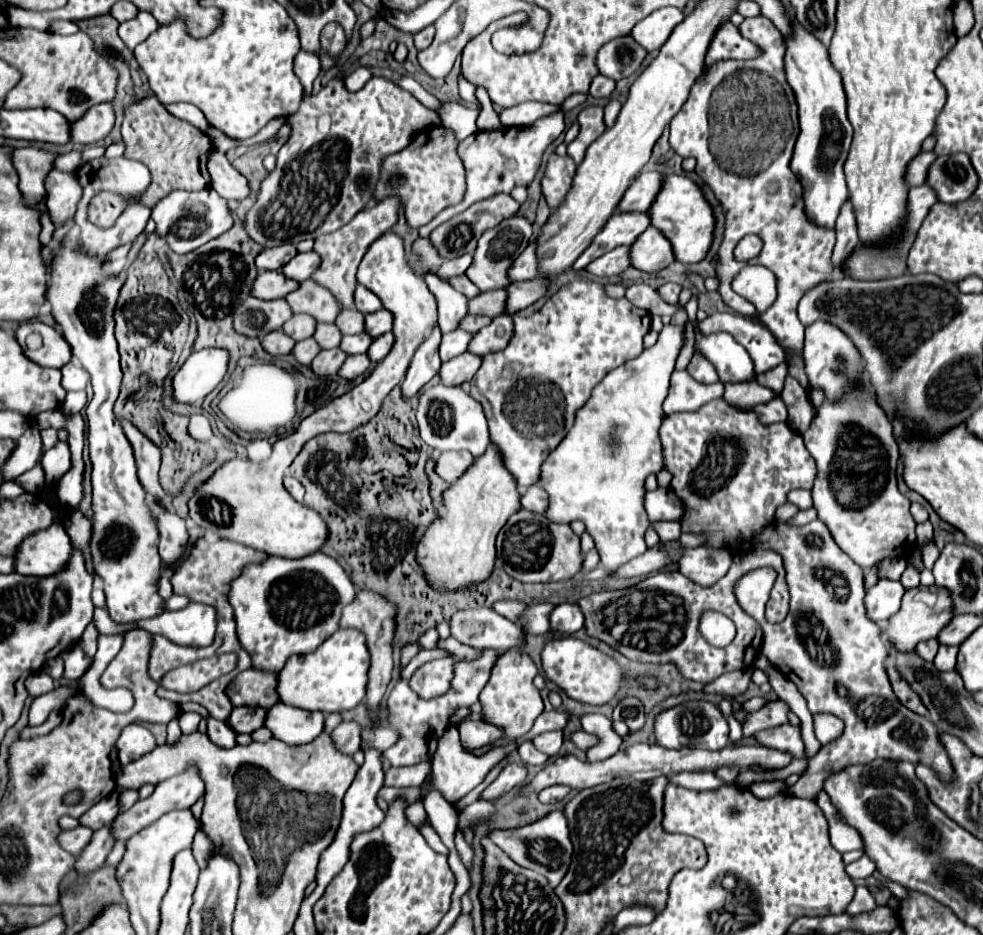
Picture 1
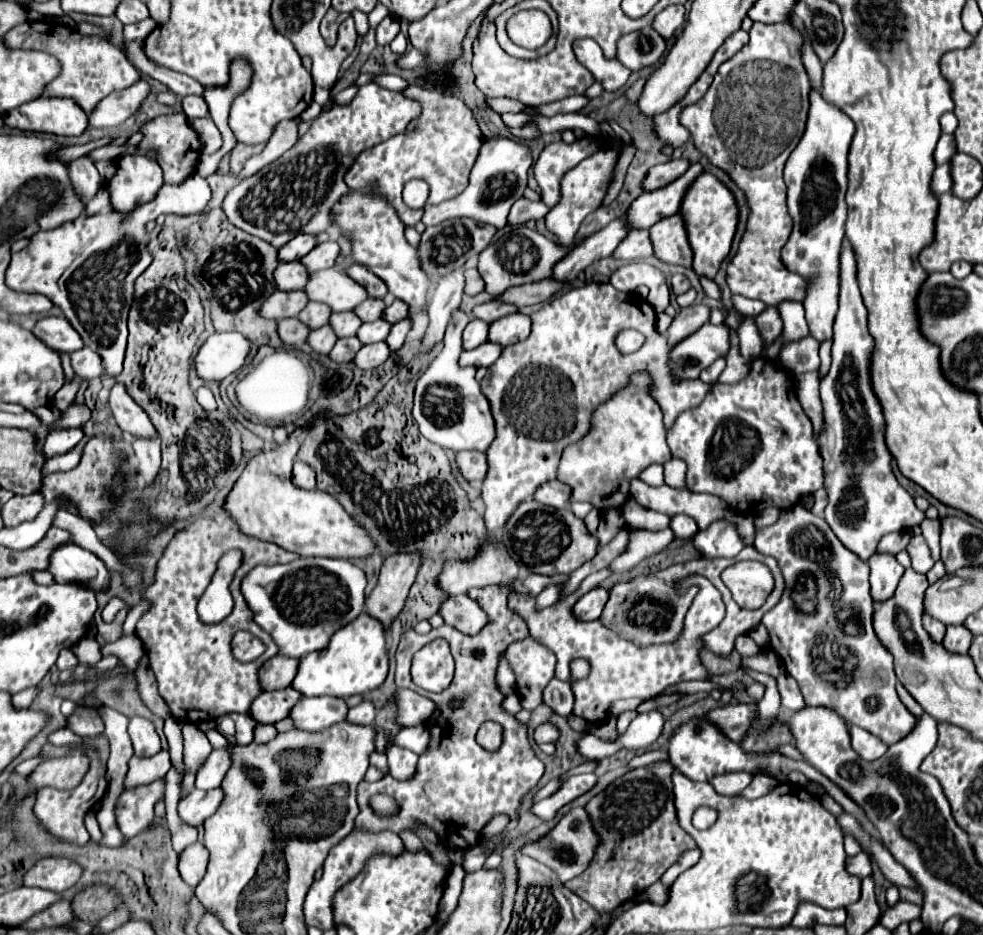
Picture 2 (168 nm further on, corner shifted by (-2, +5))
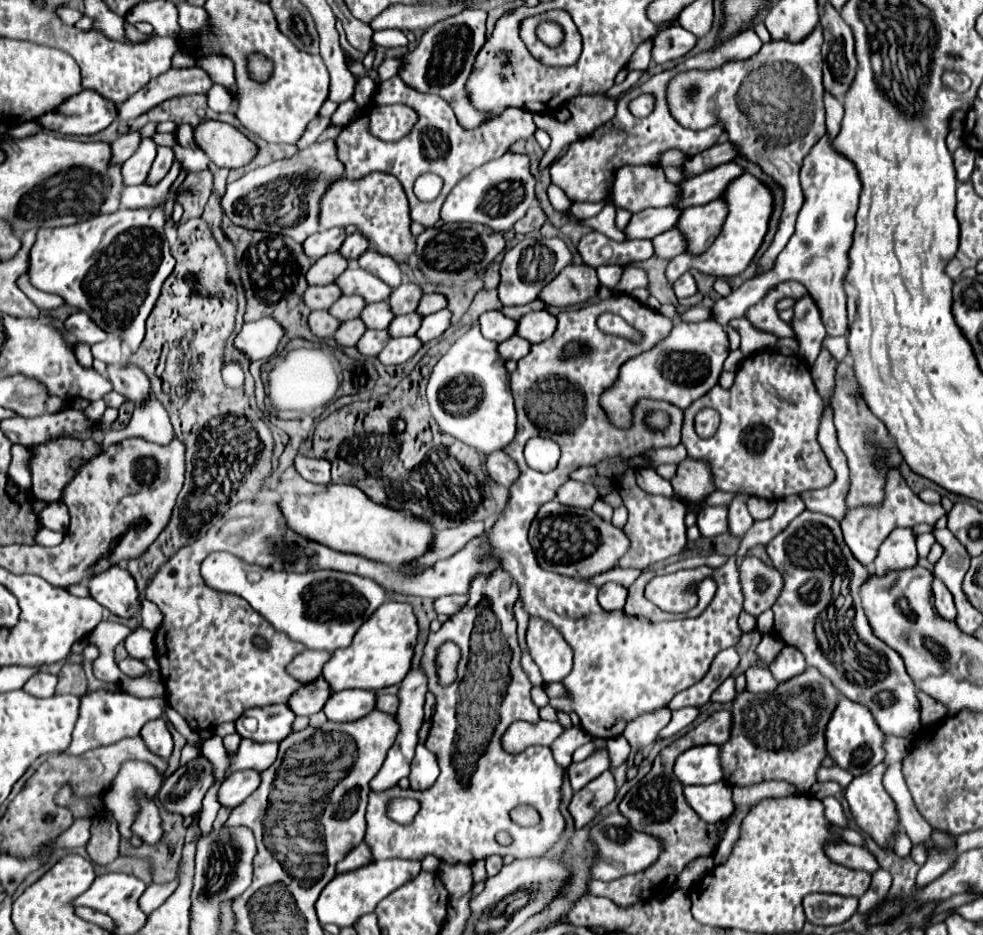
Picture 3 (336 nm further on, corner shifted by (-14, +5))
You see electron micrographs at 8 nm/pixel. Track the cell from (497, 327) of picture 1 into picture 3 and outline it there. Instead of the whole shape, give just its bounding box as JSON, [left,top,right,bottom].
[517,310,557,344]

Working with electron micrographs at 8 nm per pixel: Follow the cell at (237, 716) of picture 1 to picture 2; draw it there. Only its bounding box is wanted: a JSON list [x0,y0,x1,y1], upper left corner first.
[249,686,299,724]

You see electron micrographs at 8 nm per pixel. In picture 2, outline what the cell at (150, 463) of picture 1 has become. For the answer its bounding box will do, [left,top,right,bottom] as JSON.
[109,382,157,440]

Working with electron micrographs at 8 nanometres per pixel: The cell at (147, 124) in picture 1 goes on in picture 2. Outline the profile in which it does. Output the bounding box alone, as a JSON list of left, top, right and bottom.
[139,112,201,184]

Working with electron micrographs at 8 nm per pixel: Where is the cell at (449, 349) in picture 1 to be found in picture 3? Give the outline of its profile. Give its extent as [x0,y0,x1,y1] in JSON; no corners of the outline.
[479,310,517,342]

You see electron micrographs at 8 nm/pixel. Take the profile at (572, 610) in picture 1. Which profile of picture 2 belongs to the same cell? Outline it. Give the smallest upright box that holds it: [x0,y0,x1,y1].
[573,588,609,622]

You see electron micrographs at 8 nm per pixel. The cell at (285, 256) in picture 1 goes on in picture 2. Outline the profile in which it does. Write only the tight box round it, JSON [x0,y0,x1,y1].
[279,236,315,262]

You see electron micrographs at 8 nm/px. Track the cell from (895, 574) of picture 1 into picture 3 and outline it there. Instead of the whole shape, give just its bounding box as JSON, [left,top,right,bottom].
[916,532,936,558]

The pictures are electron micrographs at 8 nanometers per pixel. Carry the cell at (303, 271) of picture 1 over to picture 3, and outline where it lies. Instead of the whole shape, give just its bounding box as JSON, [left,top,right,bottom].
[339,232,371,260]

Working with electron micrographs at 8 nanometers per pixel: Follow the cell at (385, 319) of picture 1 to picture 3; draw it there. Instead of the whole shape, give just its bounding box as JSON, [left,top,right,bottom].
[417,292,447,316]

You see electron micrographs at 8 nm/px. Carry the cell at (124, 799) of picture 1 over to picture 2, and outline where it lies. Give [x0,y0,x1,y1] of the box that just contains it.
[115,780,165,842]

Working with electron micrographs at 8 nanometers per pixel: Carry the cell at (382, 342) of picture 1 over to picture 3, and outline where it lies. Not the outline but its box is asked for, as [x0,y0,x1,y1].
[417,310,451,342]

